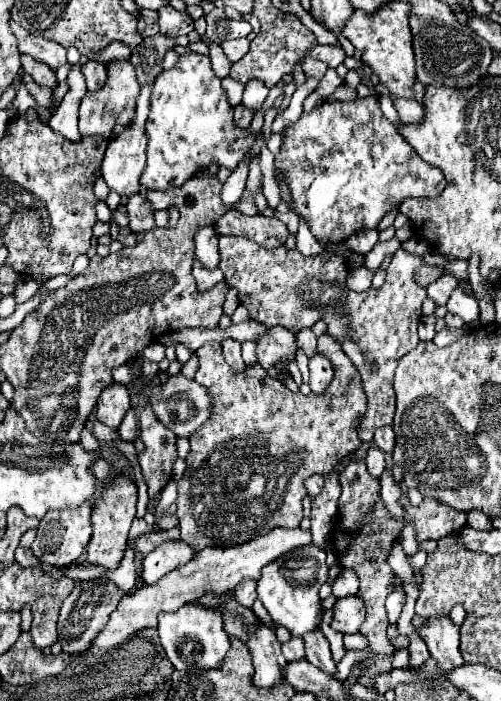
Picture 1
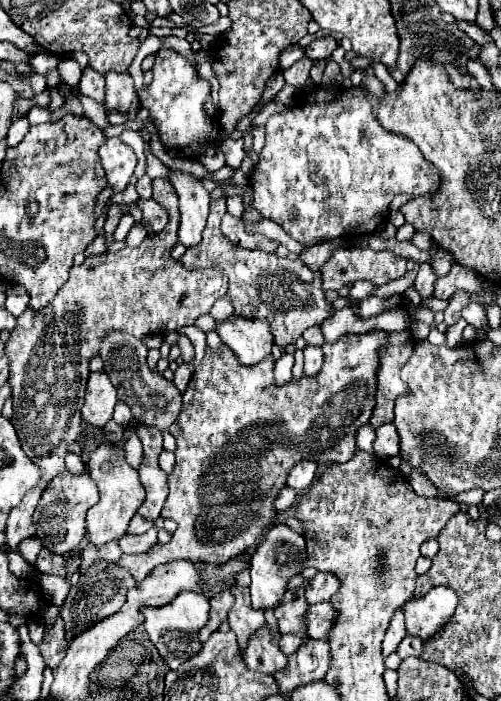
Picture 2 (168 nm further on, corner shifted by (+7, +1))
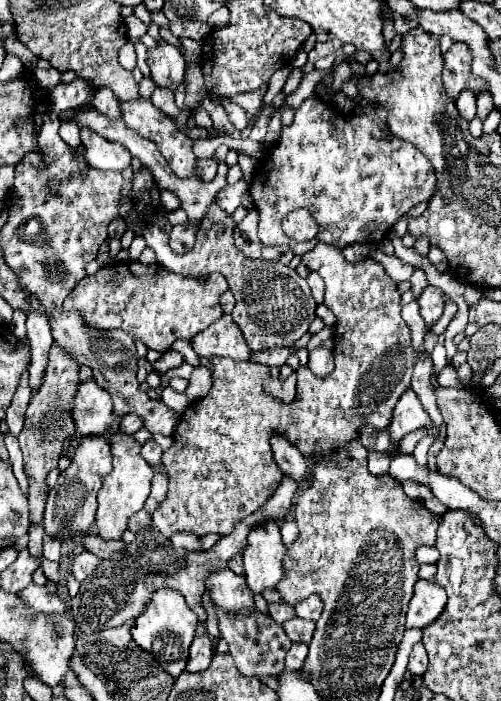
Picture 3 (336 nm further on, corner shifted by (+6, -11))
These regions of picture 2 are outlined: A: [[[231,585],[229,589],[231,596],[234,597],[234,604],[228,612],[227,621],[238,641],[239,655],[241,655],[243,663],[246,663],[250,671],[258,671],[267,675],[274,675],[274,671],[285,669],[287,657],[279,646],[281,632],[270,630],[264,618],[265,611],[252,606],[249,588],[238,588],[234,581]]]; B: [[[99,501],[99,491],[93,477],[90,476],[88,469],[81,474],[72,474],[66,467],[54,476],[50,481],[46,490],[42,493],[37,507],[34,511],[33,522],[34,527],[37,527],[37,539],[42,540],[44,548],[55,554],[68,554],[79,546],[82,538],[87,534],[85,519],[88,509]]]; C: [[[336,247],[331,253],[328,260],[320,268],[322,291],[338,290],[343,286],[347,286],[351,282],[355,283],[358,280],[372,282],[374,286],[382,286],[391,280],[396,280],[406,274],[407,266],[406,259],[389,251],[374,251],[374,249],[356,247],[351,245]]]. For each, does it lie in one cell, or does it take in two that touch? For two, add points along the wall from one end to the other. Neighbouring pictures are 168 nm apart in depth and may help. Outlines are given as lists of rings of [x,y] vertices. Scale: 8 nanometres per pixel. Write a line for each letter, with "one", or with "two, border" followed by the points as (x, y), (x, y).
A: two, border (265, 625), (254, 631), (240, 648)
B: one
C: one

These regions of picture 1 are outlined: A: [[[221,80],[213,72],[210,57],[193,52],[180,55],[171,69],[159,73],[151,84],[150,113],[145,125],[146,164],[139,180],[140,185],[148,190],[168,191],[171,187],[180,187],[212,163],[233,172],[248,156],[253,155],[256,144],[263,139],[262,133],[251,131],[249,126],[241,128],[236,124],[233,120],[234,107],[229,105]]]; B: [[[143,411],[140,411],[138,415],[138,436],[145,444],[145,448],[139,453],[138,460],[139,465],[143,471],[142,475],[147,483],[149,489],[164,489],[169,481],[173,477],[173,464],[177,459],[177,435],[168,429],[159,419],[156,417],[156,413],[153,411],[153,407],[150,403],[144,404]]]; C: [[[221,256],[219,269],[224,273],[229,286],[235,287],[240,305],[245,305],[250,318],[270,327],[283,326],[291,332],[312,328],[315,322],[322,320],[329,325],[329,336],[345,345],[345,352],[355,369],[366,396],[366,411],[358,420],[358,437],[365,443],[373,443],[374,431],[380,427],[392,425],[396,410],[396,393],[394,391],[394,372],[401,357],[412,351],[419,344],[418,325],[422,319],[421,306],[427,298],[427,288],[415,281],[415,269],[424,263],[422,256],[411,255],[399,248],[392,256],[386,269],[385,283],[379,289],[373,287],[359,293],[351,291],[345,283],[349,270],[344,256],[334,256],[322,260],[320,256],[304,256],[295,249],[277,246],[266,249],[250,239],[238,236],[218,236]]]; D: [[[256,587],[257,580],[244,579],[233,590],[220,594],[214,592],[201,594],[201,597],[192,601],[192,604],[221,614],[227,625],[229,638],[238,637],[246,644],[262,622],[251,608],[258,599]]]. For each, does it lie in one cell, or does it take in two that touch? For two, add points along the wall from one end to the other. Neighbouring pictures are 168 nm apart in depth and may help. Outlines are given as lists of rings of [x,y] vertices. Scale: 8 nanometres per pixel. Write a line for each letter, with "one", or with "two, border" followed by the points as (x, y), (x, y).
A: one
B: one
C: one
D: two, border (233, 590), (235, 599), (241, 605), (250, 608)

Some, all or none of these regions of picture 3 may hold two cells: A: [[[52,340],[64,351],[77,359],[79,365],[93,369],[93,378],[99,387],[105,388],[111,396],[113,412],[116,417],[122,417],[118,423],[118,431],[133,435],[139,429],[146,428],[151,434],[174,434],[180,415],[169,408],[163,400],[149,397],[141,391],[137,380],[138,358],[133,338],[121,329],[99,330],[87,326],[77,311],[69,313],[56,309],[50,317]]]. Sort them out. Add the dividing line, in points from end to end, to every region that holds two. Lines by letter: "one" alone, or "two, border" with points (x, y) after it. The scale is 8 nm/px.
A: two, border (122, 417), (126, 413), (134, 413), (142, 422), (142, 427)

